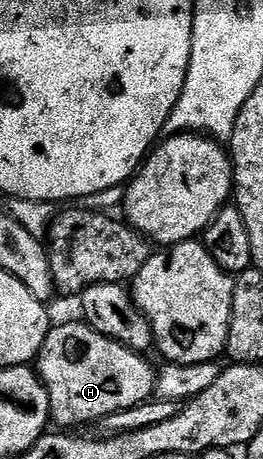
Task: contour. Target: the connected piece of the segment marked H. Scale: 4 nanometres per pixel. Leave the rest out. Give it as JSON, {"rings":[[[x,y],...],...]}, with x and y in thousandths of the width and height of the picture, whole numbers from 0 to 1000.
{"rings":[[[312,697],[255,699],[243,708],[213,706],[179,725],[171,747],[141,780],[148,821],[186,852],[194,917],[224,930],[316,930],[327,917],[373,922],[399,904],[441,900],[452,891],[487,891],[563,871],[589,854],[593,797],[559,789],[540,769],[510,769],[460,747],[354,721]]]}

